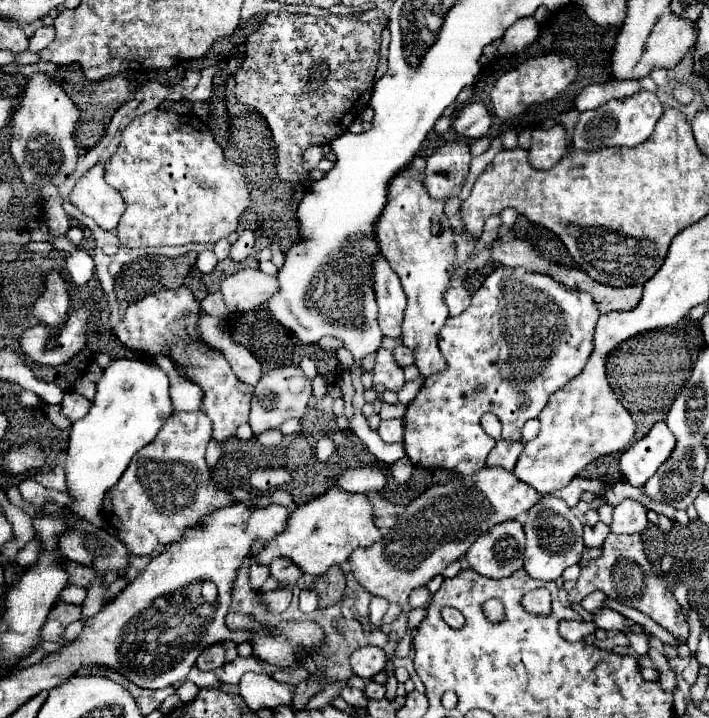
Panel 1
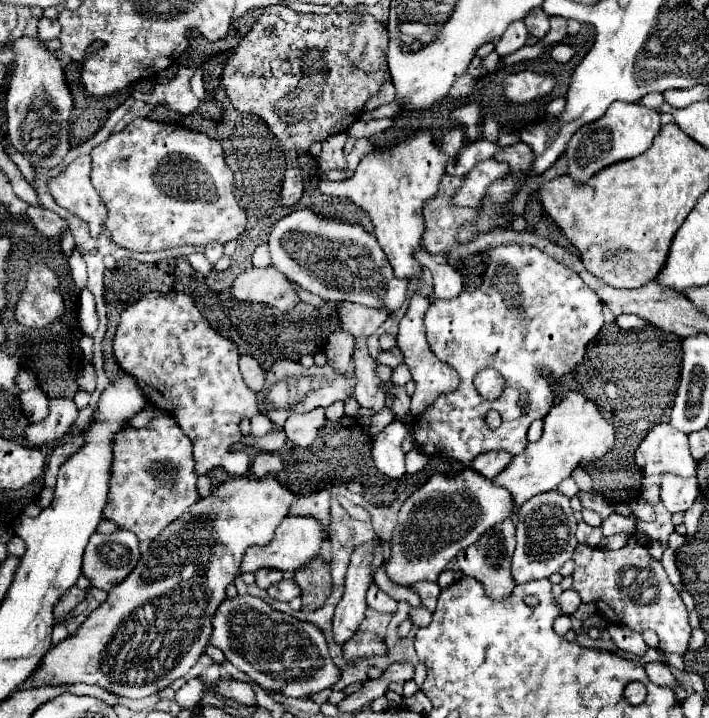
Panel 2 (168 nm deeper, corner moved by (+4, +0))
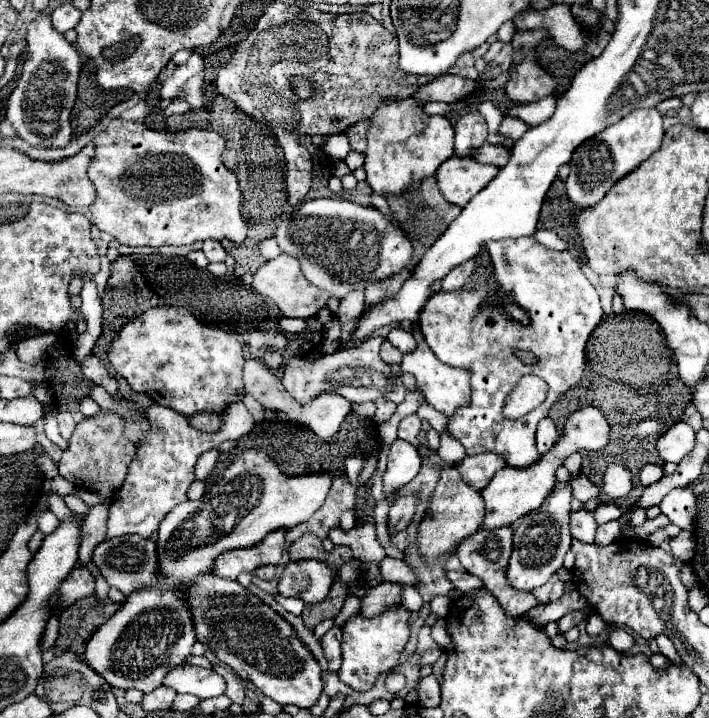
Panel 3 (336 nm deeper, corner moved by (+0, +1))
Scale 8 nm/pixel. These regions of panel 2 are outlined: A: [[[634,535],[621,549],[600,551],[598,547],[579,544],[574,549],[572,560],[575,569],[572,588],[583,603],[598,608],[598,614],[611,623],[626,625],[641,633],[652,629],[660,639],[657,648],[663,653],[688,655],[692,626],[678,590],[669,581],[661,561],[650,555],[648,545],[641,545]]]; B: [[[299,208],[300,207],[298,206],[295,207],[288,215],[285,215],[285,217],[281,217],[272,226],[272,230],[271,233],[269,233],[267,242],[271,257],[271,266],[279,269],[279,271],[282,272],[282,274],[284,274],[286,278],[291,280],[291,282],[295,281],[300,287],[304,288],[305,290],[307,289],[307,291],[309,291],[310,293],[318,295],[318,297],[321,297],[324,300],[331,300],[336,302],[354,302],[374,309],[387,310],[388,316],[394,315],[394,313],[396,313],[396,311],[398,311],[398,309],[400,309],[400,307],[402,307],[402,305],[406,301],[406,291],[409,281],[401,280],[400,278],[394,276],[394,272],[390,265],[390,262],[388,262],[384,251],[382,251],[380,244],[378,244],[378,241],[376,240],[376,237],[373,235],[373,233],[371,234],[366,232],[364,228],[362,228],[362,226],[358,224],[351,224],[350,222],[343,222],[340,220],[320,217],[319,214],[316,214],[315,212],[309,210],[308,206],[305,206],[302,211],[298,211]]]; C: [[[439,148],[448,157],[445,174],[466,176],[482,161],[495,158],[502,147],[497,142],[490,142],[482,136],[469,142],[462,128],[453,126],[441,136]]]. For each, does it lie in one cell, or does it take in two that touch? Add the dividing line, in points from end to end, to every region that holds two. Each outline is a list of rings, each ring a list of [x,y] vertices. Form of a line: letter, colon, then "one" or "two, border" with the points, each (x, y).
A: one
B: one
C: one

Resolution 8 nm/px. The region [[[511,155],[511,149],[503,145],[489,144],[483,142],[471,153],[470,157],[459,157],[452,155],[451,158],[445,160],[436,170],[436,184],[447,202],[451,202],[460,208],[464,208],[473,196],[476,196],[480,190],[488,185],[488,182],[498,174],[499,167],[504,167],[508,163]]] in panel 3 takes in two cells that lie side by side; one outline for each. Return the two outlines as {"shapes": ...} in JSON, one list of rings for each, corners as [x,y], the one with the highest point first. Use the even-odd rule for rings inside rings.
{"shapes":[[[[483,142],[471,153],[470,158],[480,162],[480,164],[492,164],[492,166],[504,167],[508,163],[508,159],[511,155],[511,149],[503,145],[489,144],[489,142]]],[[[452,155],[436,170],[436,184],[447,202],[464,208],[498,174],[499,167]]]]}

